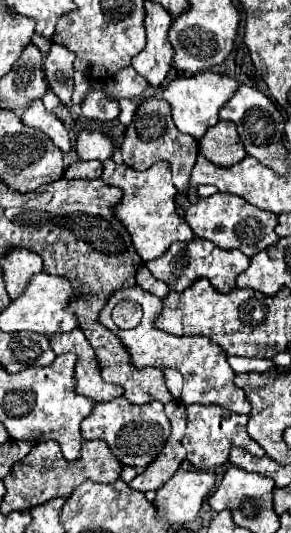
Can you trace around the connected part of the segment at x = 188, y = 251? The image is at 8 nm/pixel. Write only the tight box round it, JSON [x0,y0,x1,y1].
[146,238,250,294]

